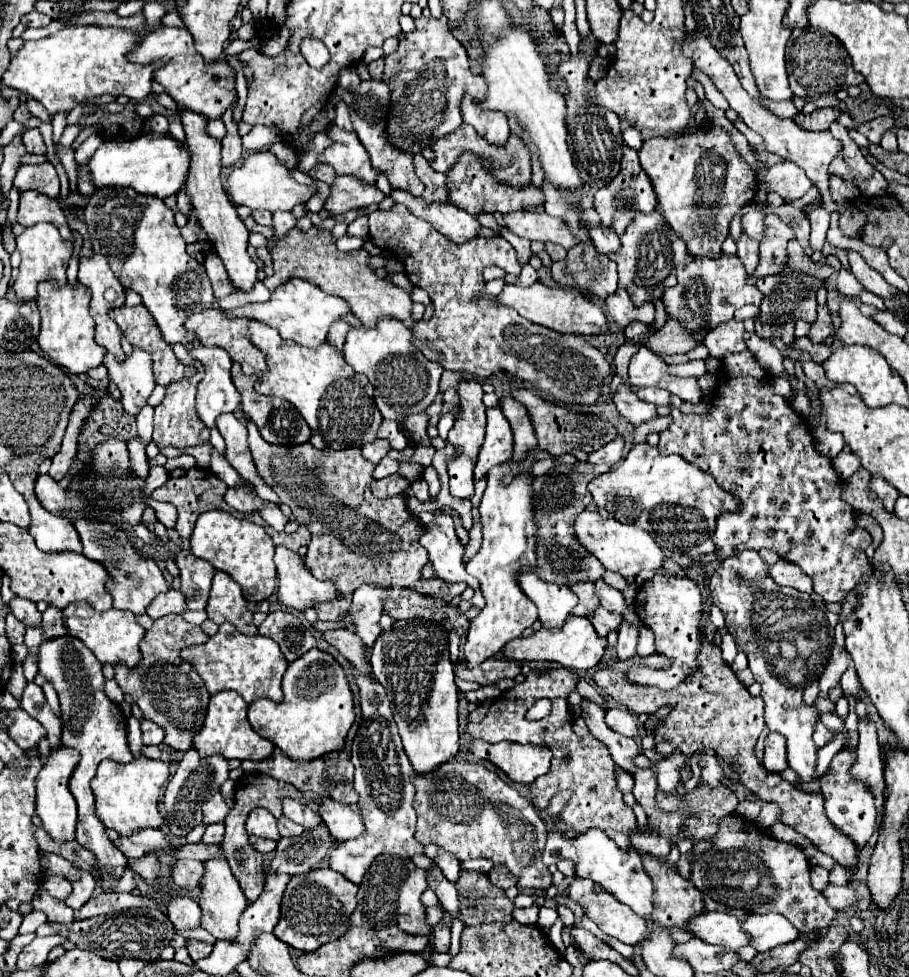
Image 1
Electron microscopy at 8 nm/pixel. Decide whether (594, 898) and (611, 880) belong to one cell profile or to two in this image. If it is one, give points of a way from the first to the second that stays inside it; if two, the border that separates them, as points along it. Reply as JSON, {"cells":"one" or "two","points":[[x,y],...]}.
{"cells":"two","points":[[576,876],[593,880],[594,884],[598,884],[600,888],[606,889],[606,892],[613,893],[621,903],[628,905],[635,913]]}

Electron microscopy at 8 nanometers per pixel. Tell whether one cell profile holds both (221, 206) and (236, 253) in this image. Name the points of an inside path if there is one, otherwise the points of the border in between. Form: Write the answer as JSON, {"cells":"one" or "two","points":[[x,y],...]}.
{"cells":"one","points":[[233,230]]}

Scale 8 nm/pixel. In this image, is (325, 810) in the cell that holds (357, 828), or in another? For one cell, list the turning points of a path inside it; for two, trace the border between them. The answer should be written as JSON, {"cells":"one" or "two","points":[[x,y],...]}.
{"cells":"one","points":[[341,818]]}

